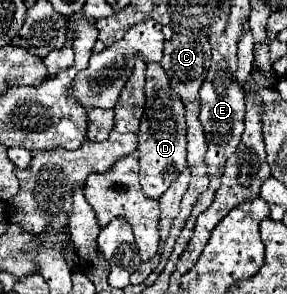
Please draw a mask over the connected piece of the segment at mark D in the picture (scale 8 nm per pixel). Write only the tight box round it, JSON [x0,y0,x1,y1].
[138,63,186,199]

